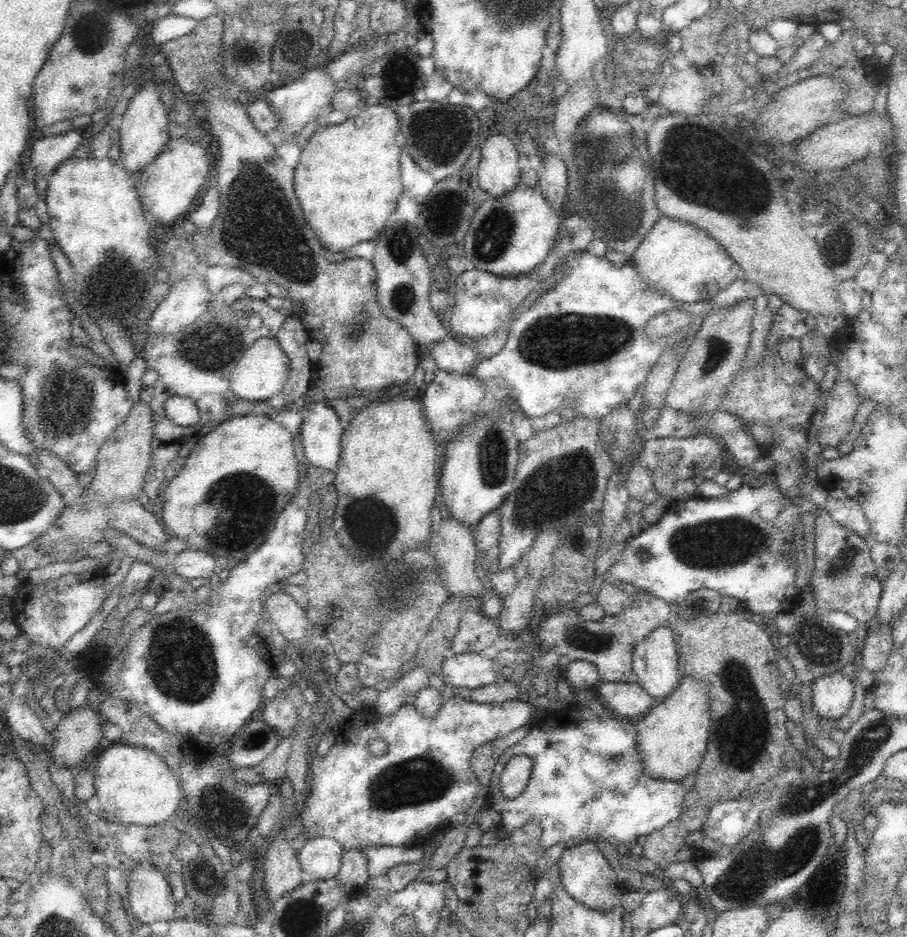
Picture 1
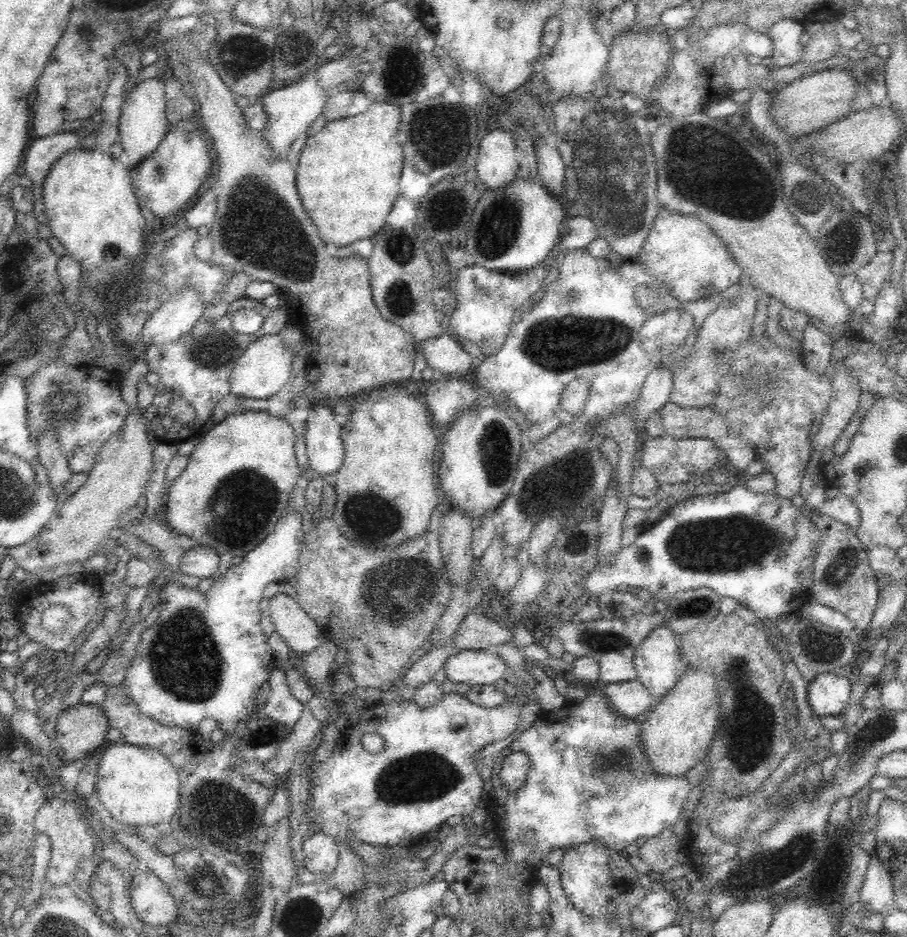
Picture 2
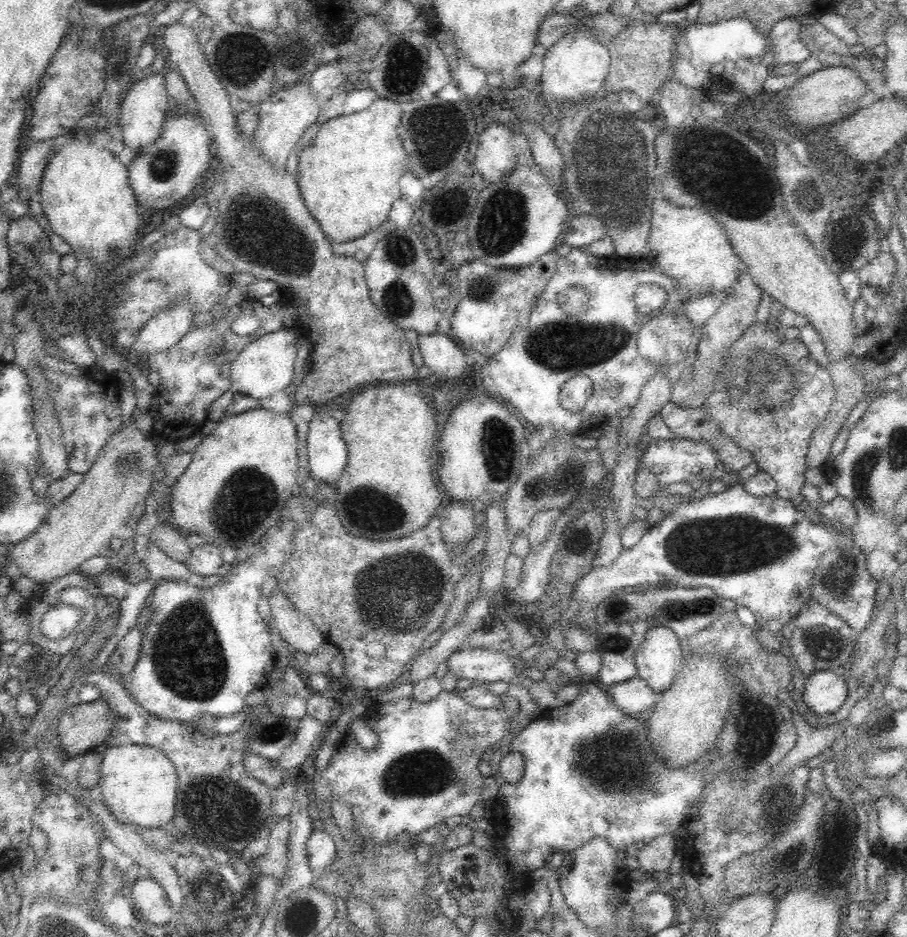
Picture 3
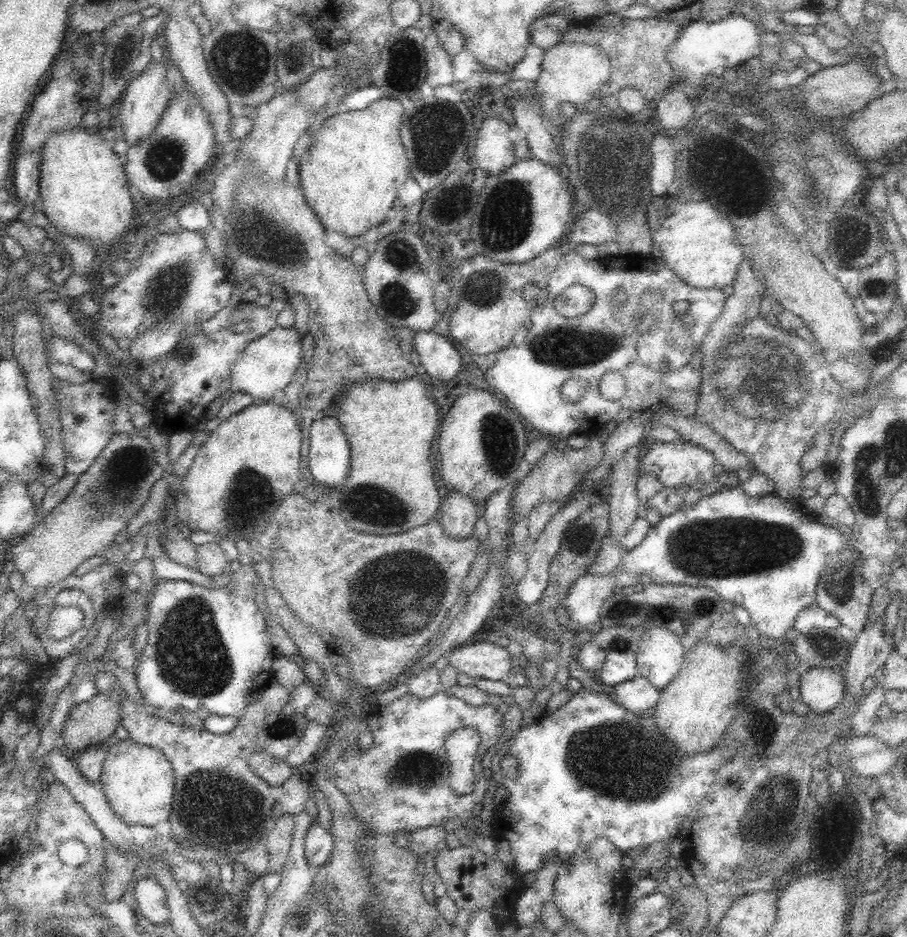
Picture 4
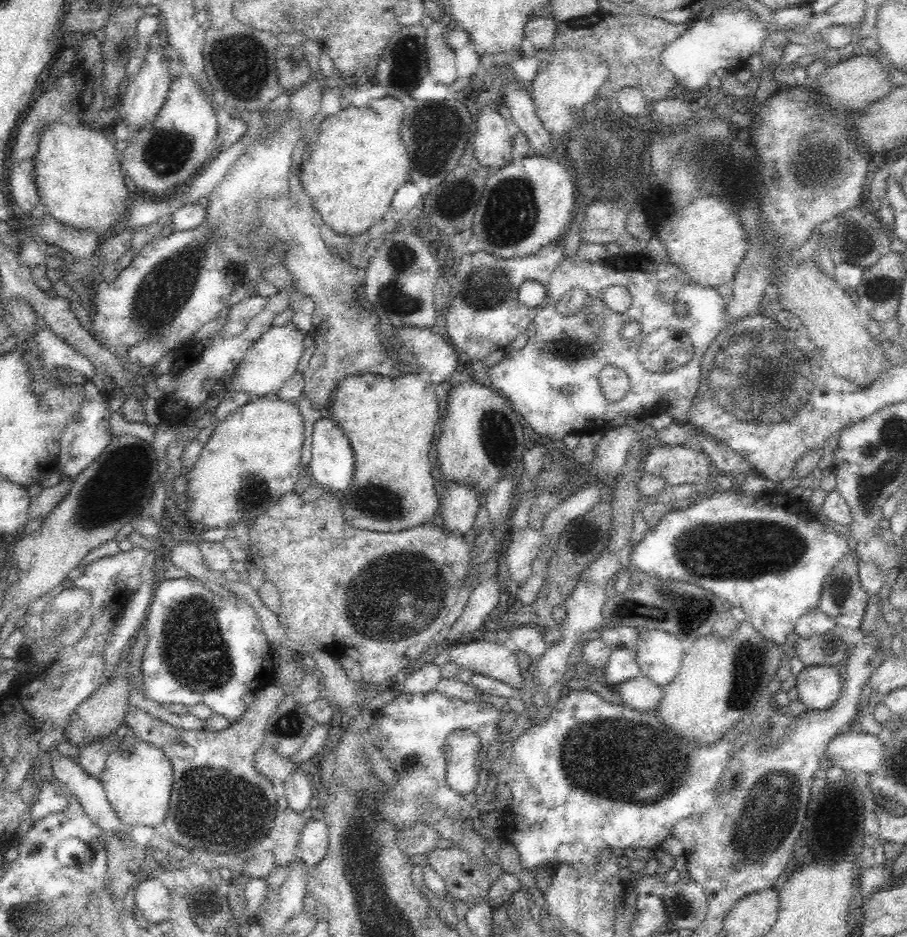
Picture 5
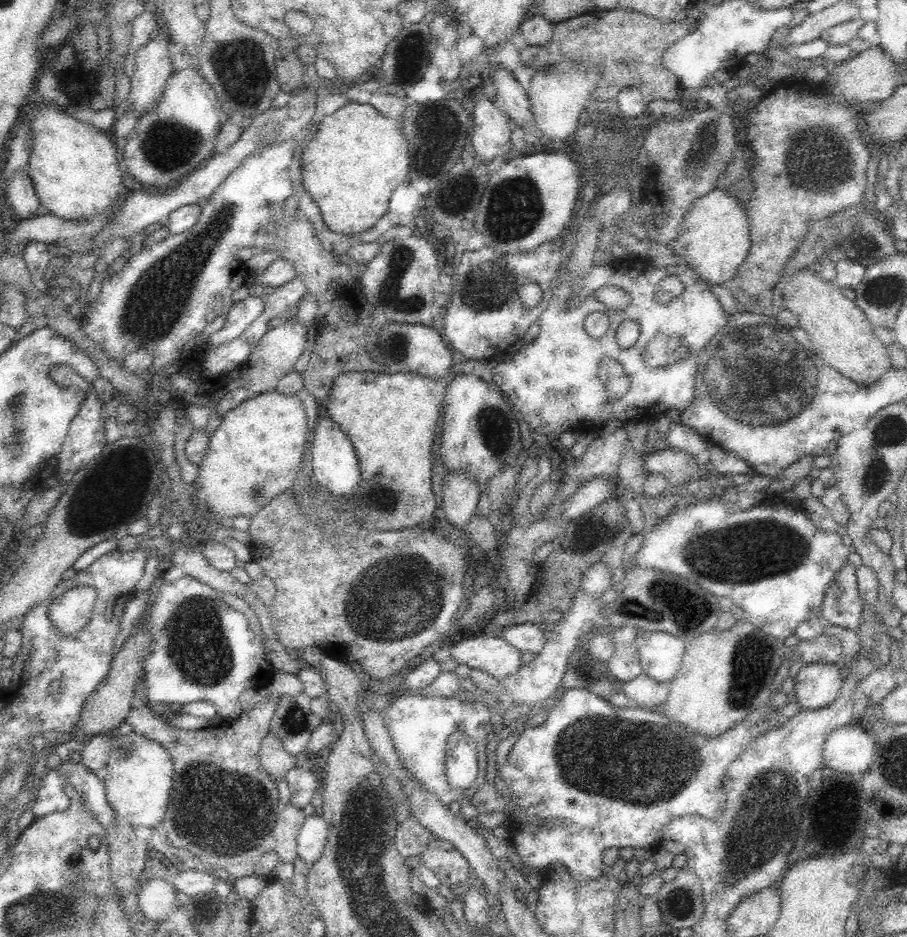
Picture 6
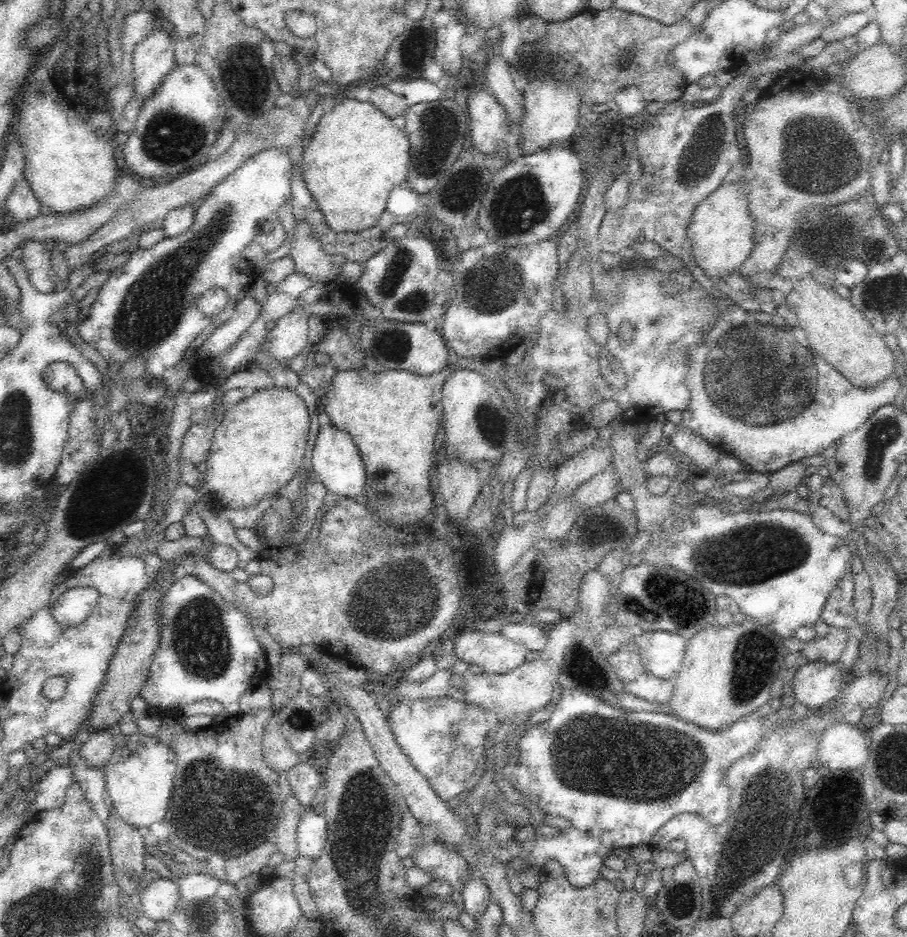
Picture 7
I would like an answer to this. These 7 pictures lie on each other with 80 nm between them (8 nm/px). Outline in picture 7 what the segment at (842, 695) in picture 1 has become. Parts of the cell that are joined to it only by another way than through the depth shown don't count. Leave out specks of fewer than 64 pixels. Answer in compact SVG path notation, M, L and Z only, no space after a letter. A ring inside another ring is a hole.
M808 661L797 668L793 676L795 701L803 704L810 712L820 710L840 697L845 674L840 661Z

